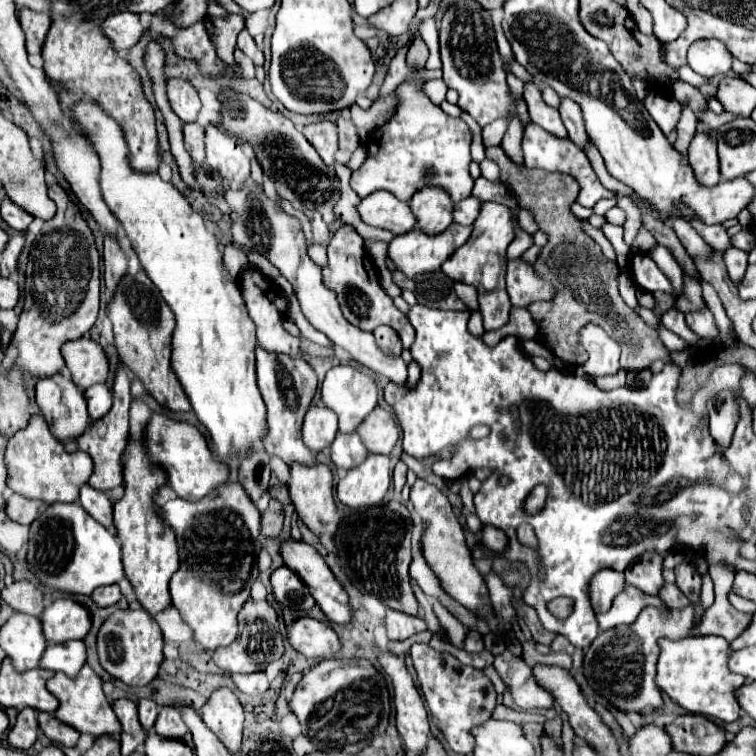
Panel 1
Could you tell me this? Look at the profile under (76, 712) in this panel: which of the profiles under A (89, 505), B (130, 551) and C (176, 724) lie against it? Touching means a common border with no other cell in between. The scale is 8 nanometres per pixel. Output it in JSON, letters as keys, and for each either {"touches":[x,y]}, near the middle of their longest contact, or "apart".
{"A":"apart","B":"apart","C":"apart"}

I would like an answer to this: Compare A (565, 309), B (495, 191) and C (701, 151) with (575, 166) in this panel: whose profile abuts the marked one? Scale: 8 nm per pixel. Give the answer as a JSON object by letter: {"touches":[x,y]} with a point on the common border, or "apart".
{"A":{"touches":[560,172]},"B":"apart","C":"apart"}

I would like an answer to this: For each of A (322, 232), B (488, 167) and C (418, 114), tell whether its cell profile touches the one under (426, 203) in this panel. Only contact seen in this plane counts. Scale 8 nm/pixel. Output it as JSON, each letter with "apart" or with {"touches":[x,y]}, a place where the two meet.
{"A":"apart","B":"apart","C":{"touches":[438,186]}}

